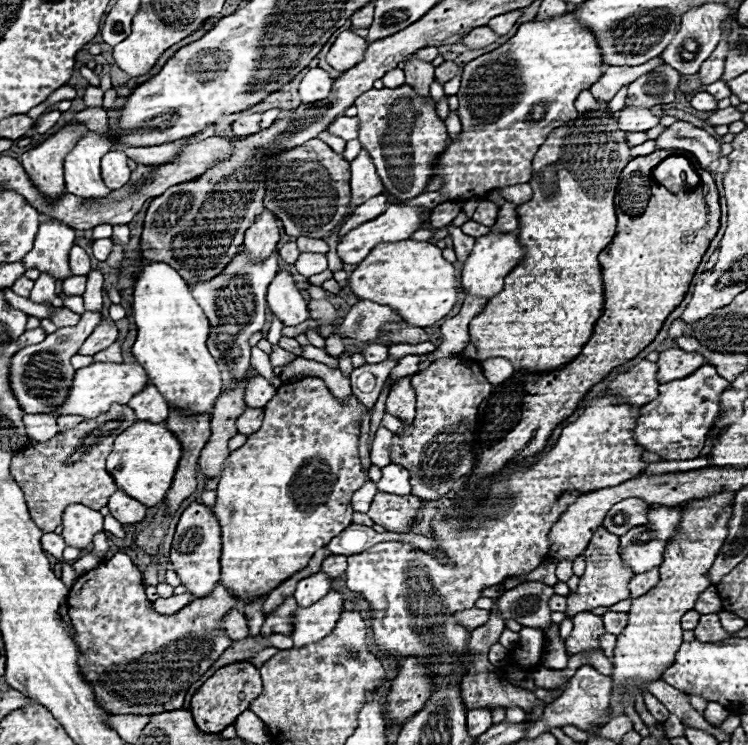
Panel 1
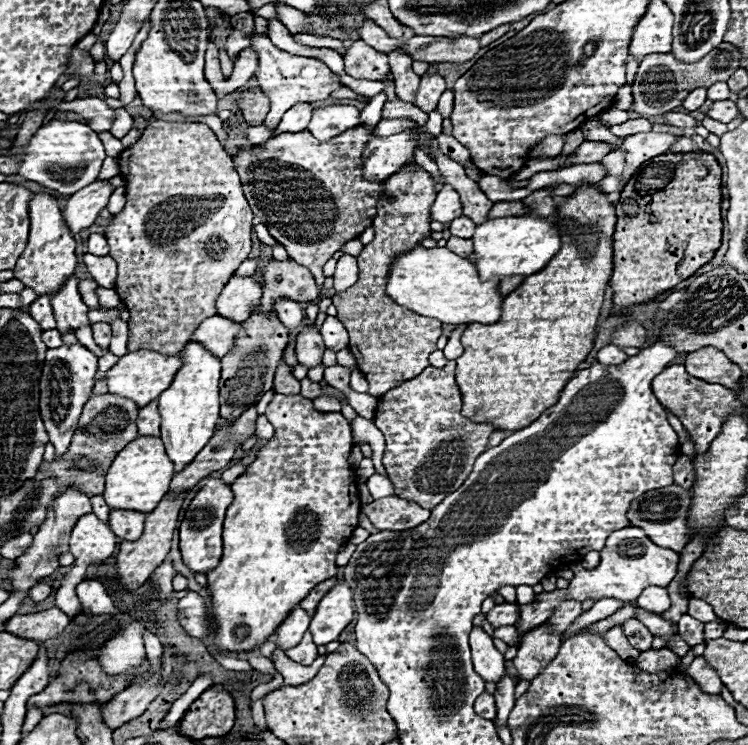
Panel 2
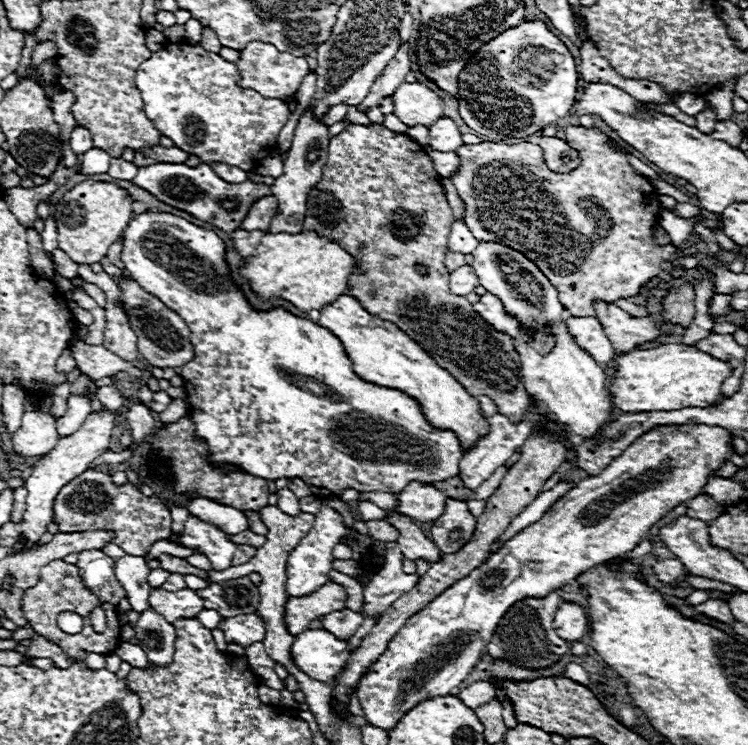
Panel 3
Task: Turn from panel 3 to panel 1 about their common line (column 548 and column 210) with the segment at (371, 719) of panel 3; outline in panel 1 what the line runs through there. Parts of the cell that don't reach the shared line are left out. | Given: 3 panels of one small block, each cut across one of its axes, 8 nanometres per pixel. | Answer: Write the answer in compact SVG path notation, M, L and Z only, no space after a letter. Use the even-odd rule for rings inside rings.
M192 502L180 516L170 550L170 562L174 564L174 570L180 576L182 586L186 586L194 598L208 596L220 582L220 552L222 552L220 526L214 512L202 502Z

